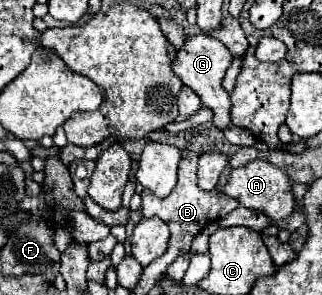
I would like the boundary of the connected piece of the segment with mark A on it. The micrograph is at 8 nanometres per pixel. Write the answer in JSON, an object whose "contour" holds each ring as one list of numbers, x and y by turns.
{"contour":[[259,159,251,161,245,167,233,169,231,177,229,177,229,183,223,187,223,193,237,199,247,209,265,213,273,221,289,217,295,209,295,201,293,201,293,195,291,195,291,183,289,183,285,171,281,171,279,167,275,167,267,161,259,161]]}

